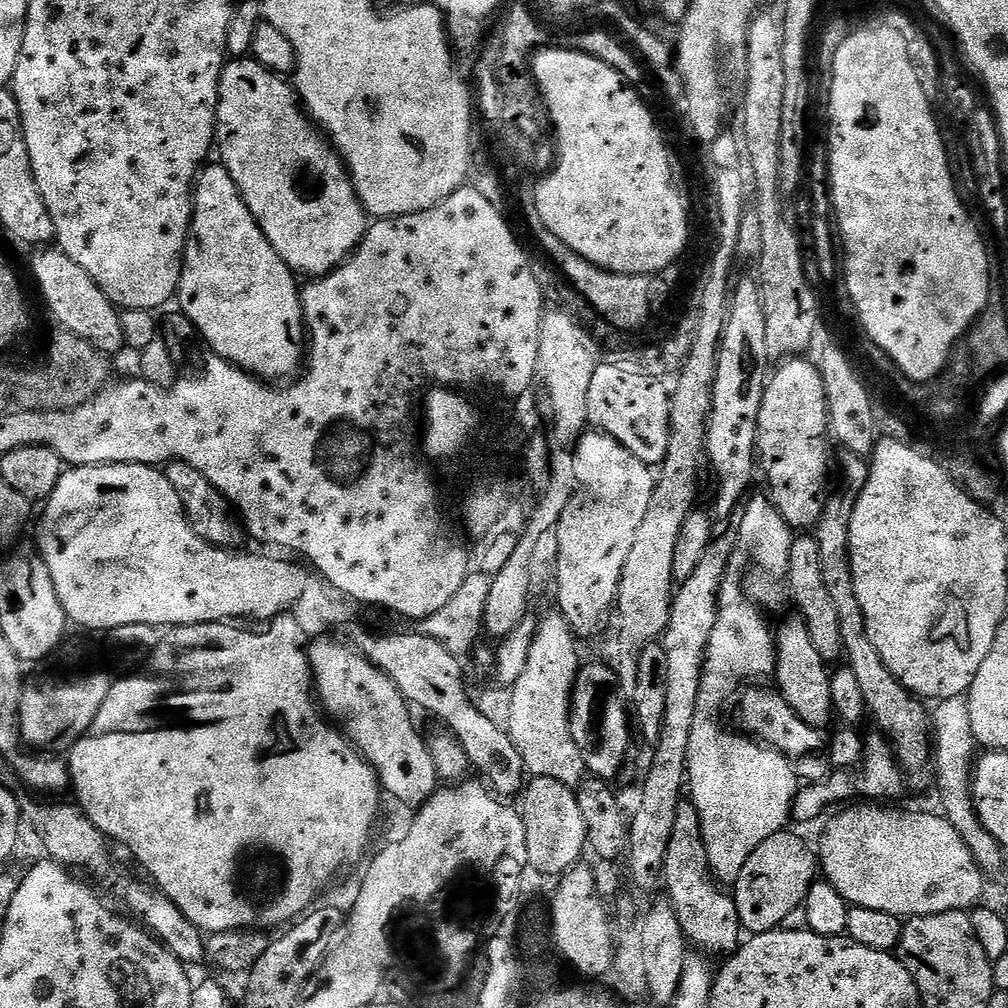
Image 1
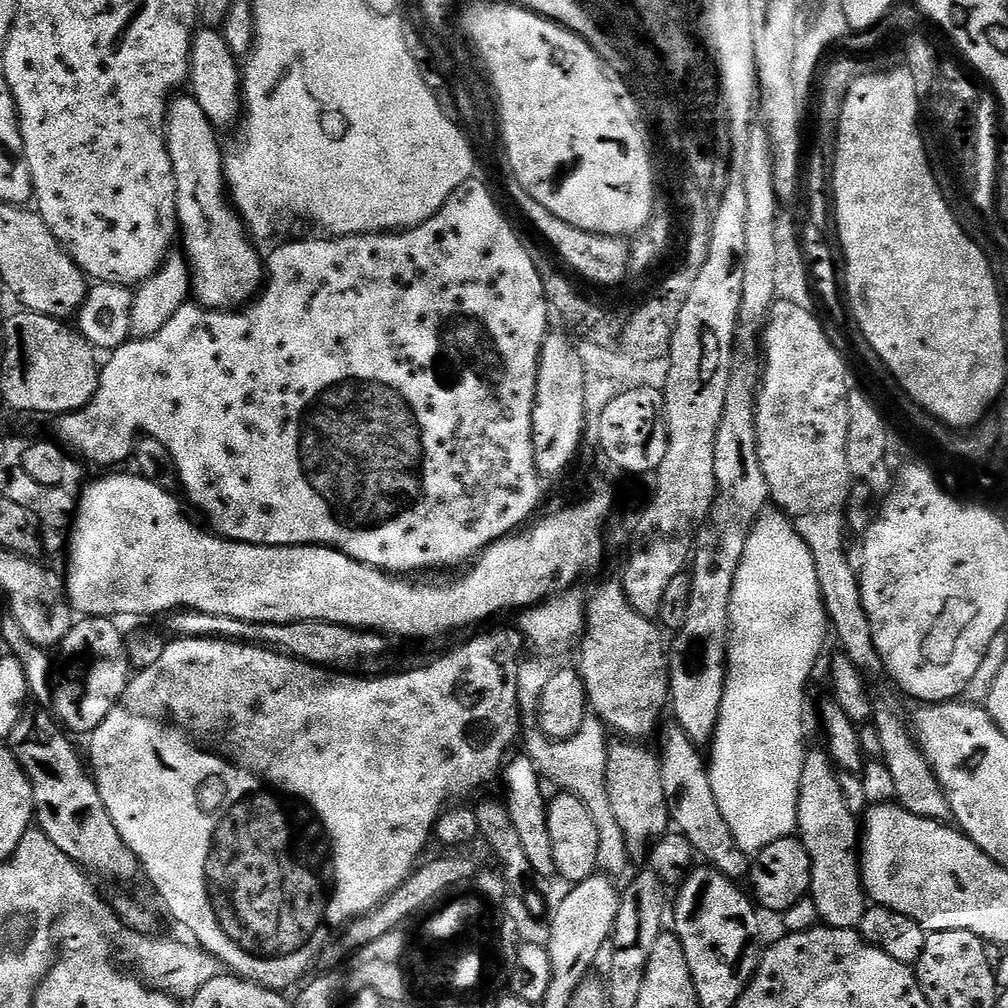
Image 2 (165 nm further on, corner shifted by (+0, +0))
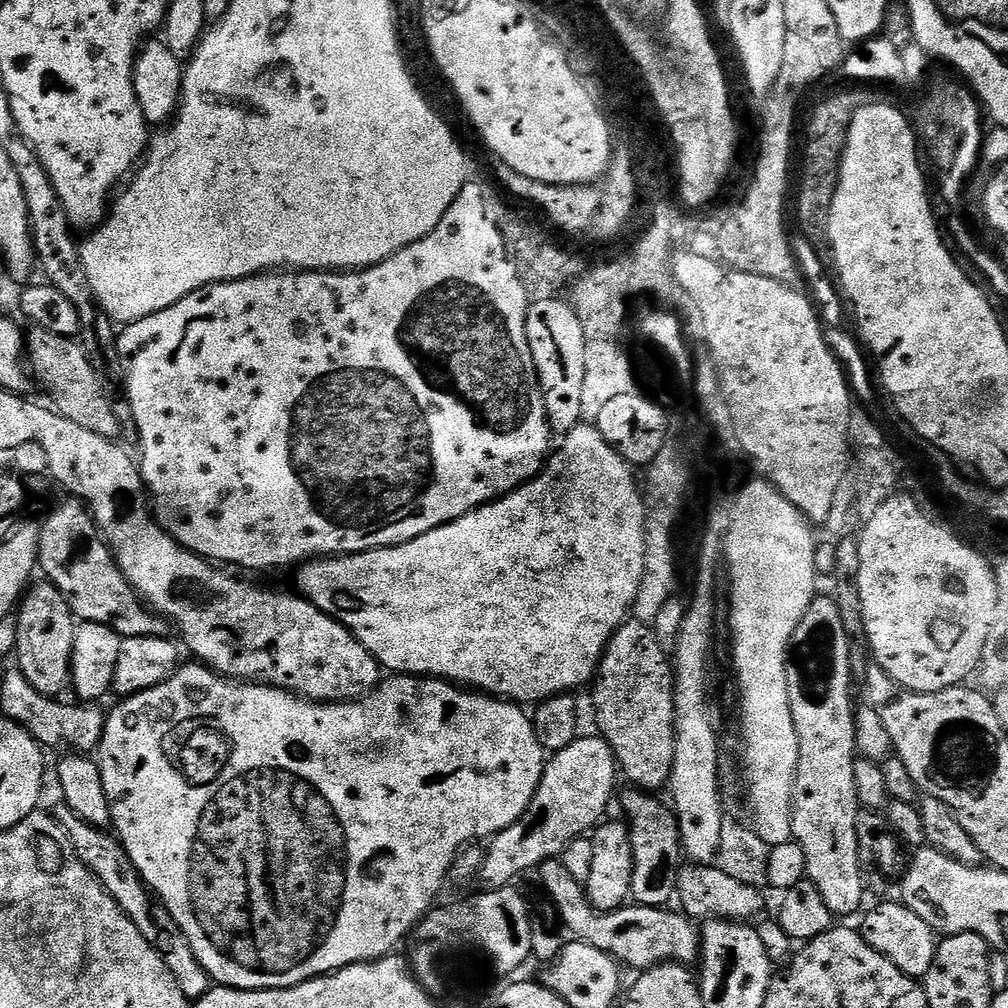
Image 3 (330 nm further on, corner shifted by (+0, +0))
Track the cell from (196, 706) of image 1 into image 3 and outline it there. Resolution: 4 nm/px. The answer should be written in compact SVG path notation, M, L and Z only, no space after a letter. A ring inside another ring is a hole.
M199 662L191 663L185 668L184 665L177 667L171 678L165 680L163 684L154 686L150 690L142 690L133 696L123 697L119 701L120 705L112 713L110 711L107 713L104 733L98 749L98 763L102 774L102 786L106 786L106 798L110 802L112 811L111 827L120 843L124 845L124 849L128 851L132 865L138 869L140 877L155 893L158 900L160 895L159 903L168 909L168 913L172 915L174 922L190 942L200 965L207 970L217 985L226 988L244 988L248 992L258 992L266 988L293 988L302 982L313 980L315 976L326 976L329 972L336 972L339 968L345 968L351 964L370 964L374 960L383 960L385 956L395 953L399 949L396 947L399 944L401 946L405 937L432 911L437 903L436 895L443 890L444 880L446 884L449 879L448 871L457 854L466 845L487 841L509 828L514 822L525 819L540 780L544 777L546 751L535 737L533 717L521 705L503 698L481 694L475 690L465 690L439 678L417 679L407 674L392 674L381 679L374 691L359 700L349 700L343 704L321 704L306 700L294 692L287 692L285 688L274 688L271 684L259 682L237 682L227 676L221 676L220 673L212 671L211 668Z

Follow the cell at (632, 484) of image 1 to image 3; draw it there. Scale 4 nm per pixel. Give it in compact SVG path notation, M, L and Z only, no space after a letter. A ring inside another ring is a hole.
M629 619L608 643L608 649L600 660L600 667L594 677L592 704L596 707L596 724L599 735L610 745L616 755L621 773L628 775L629 785L640 790L664 788L672 777L674 746L676 745L676 711L674 710L674 668L665 645L656 637L655 631L640 620Z

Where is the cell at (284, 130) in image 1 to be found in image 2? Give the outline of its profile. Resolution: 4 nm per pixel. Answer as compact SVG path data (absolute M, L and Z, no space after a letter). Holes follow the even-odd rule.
M201 27L192 37L192 66L190 92L198 106L206 110L206 118L217 130L224 130L237 123L242 116L242 68L238 58L226 46L223 31Z

